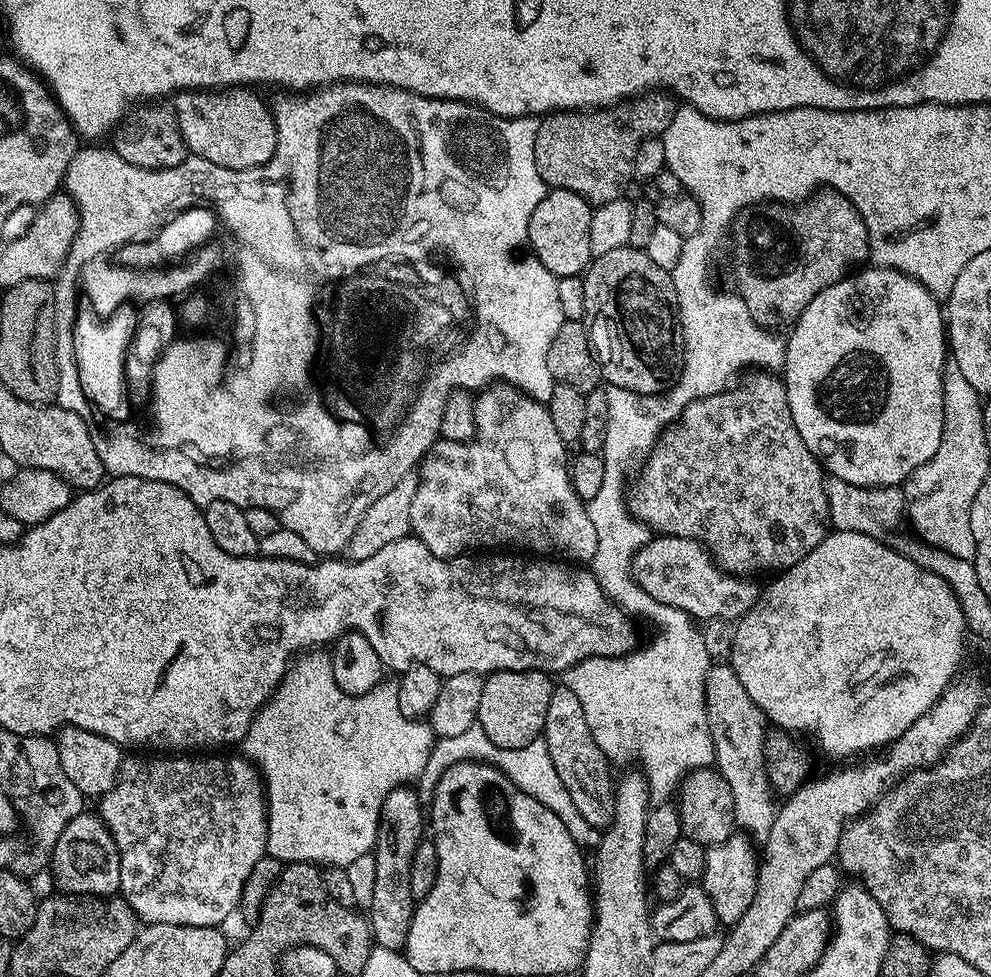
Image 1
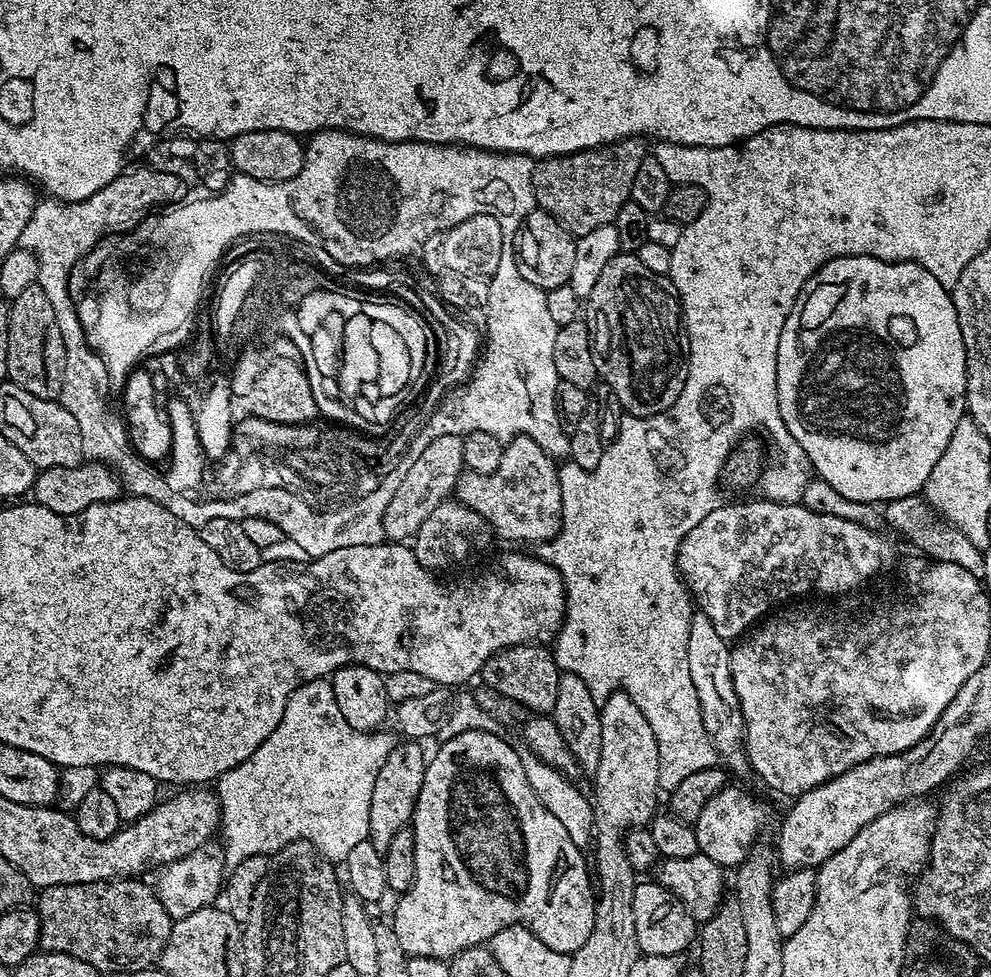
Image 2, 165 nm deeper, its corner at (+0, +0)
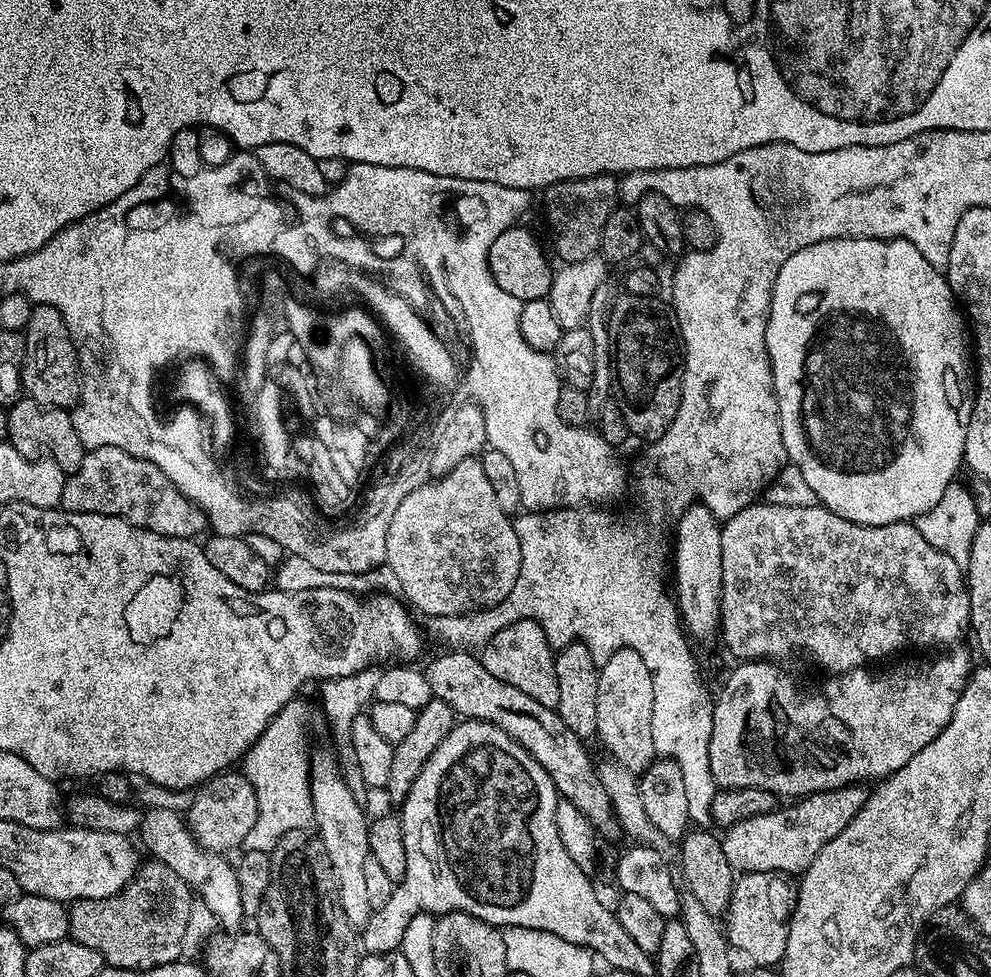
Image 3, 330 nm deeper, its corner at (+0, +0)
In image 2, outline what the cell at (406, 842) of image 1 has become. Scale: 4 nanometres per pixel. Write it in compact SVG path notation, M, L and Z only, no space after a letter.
M405 739L397 742L390 750L390 758L378 770L378 778L374 778L374 794L370 794L370 810L368 811L368 840L378 851L384 852L390 846L390 838L398 834L398 830L409 827L412 815L418 802L418 794L422 790L422 778L426 767L423 743Z

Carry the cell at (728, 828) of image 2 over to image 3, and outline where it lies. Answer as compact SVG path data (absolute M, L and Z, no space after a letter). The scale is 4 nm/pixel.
M860 786L835 788L829 792L816 792L812 796L797 799L788 809L758 814L754 818L746 818L737 824L731 824L723 833L722 843L726 862L737 873L746 872L788 872L803 873L804 869L814 862L816 855L862 810L868 801L869 793Z

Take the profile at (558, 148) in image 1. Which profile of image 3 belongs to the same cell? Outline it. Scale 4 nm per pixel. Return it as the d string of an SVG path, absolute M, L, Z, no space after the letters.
M598 174L590 178L578 178L552 184L543 189L544 212L548 215L548 224L552 227L552 244L563 263L582 262L597 255L600 250L602 226L606 218L618 207L622 188L616 185L617 177L612 174Z

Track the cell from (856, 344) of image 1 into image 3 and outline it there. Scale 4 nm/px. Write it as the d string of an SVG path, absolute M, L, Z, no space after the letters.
M843 236L833 240L814 242L814 246L806 246L806 250L798 250L798 254L790 254L790 258L786 258L782 270L778 270L778 278L772 291L772 309L768 315L768 325L766 326L766 346L768 347L768 357L772 363L772 385L776 391L776 401L778 402L782 442L788 451L788 459L800 467L817 501L829 512L838 514L838 518L846 518L855 524L886 526L887 524L915 521L916 517L926 514L926 510L930 510L930 506L934 506L942 498L942 494L946 494L948 487L957 479L956 471L964 464L966 434L970 426L974 403L974 356L970 351L970 328L966 323L966 316L961 305L953 294L951 286L948 285L947 275L930 262L926 262L926 258L922 254L922 250L918 250L918 246L905 240L871 240L865 236Z

